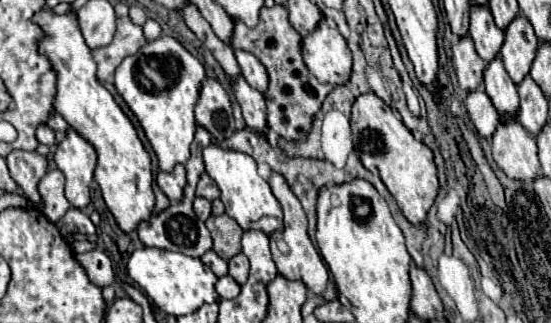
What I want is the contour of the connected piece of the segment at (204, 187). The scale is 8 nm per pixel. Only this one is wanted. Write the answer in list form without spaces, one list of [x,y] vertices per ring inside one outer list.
[[[203,173],[203,175],[199,177],[197,195],[199,195],[199,197],[205,197],[207,201],[213,201],[213,199],[219,197],[219,187],[215,187],[215,181],[213,181],[207,173]]]

